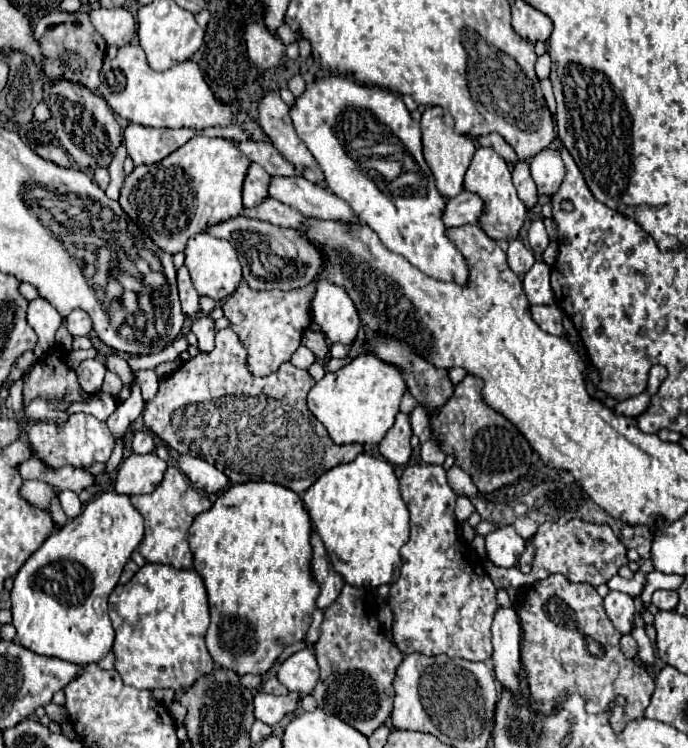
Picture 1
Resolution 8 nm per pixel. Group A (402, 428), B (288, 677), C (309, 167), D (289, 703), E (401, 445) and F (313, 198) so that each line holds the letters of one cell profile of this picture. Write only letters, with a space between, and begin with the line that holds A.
A E
B
C
D
F

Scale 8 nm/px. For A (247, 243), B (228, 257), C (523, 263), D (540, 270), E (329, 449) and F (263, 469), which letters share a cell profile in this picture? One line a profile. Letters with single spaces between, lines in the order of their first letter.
A
B
C
D
E F

